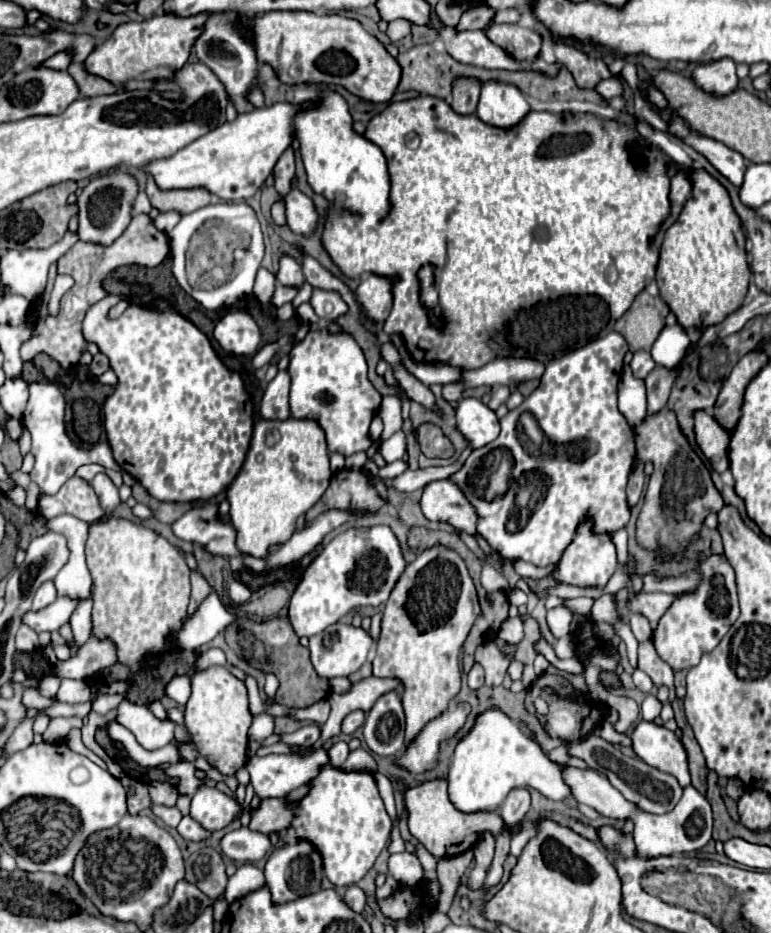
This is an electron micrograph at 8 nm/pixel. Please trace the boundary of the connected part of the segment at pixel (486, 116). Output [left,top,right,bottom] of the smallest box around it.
[476,80,530,128]

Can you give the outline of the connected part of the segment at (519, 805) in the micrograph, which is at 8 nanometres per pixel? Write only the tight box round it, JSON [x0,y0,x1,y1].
[500,788,530,826]

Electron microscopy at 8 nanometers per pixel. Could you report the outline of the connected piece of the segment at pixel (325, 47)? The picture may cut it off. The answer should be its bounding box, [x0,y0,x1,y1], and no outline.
[236,12,398,102]

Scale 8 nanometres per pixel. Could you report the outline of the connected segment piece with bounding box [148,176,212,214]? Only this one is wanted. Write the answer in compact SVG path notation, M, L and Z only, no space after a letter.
M148 176L148 198L154 208L160 212L178 210L182 214L194 212L202 206L208 206L212 194L206 188L190 188L190 190L160 190L152 176Z

